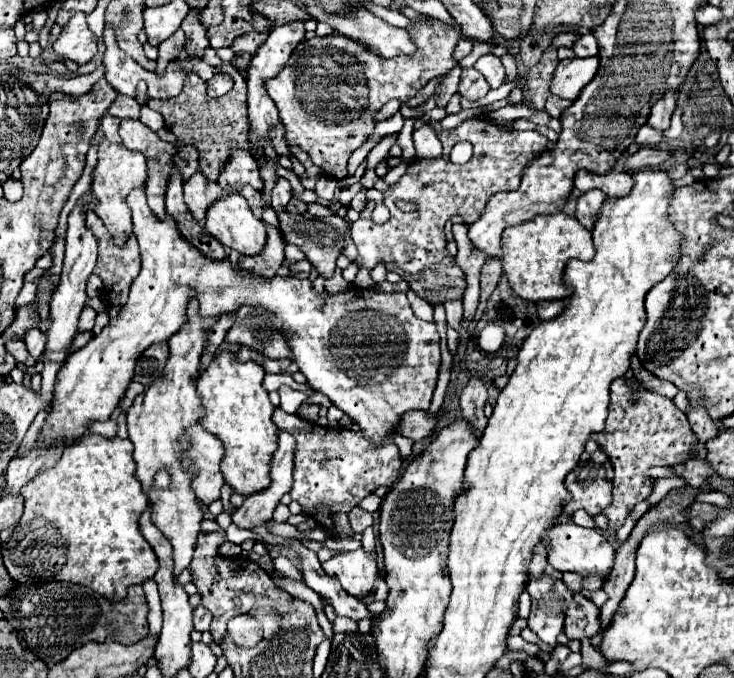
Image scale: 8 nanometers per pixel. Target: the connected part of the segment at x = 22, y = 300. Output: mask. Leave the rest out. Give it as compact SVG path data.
M25 283L23 285L23 289L21 289L21 293L19 293L19 297L17 297L17 307L21 307L21 305L27 305L27 303L33 303L35 301L35 283Z

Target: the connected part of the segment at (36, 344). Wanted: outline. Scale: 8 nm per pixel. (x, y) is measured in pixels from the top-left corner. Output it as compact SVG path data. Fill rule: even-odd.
M34 328L29 330L24 337L27 349L35 360L39 359L45 348L46 337L40 333L42 332L39 329Z

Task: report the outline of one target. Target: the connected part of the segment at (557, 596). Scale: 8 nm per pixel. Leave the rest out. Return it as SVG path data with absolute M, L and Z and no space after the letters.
M547 573L531 577L527 583L527 593L531 595L531 615L529 629L549 647L557 647L557 637L563 633L563 617L573 593L565 587L561 579Z

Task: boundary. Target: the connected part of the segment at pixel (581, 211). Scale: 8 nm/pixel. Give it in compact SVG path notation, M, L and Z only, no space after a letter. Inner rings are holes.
M585 191L581 193L581 197L577 199L577 219L583 223L583 227L587 227L589 231L593 229L593 223L597 219L597 213L601 209L601 203L605 199L603 191Z

